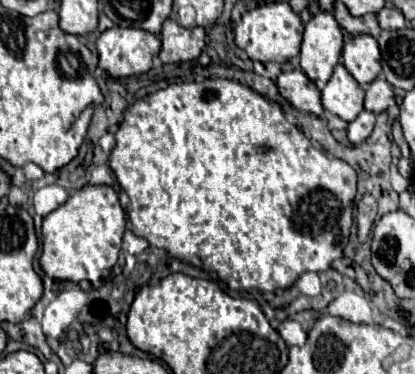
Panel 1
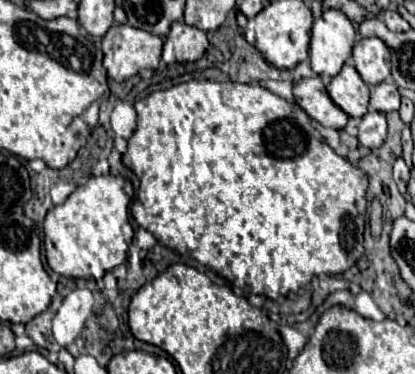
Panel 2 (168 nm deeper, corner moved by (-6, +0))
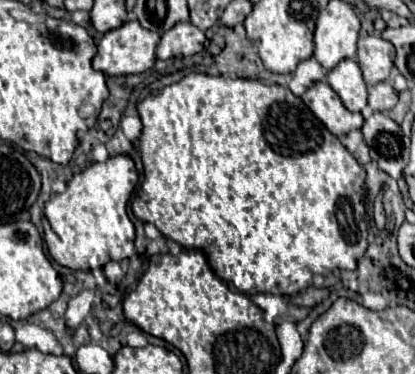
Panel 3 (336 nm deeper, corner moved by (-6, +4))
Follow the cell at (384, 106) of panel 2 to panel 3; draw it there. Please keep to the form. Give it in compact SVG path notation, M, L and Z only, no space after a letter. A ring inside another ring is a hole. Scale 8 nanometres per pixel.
M388 81L368 87L368 105L372 111L390 111L398 103L398 93Z

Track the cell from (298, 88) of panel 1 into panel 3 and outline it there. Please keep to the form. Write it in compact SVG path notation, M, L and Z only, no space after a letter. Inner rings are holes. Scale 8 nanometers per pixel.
M314 83L302 95L302 101L334 135L344 135L352 129L360 129L364 123L364 117L360 113L352 113L344 107L340 97L328 83Z

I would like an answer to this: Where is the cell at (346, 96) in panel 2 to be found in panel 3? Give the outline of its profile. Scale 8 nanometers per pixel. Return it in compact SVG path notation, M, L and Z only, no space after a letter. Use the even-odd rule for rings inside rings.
M344 59L330 71L330 87L338 93L346 109L362 111L366 107L366 83L356 61Z

